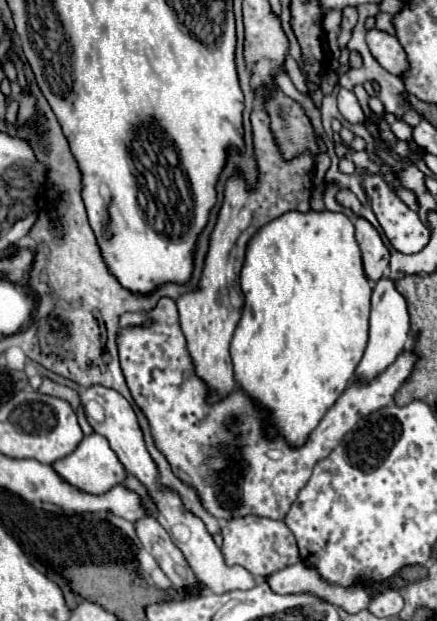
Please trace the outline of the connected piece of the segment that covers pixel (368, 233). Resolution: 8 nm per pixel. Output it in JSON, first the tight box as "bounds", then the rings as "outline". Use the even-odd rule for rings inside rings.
{"bounds":[355,219,389,281],"outline":[[[357,219],[355,221],[355,231],[357,231],[357,243],[361,247],[363,255],[363,267],[367,279],[379,281],[389,267],[389,251],[381,241],[379,231],[367,221],[367,219]]]}

